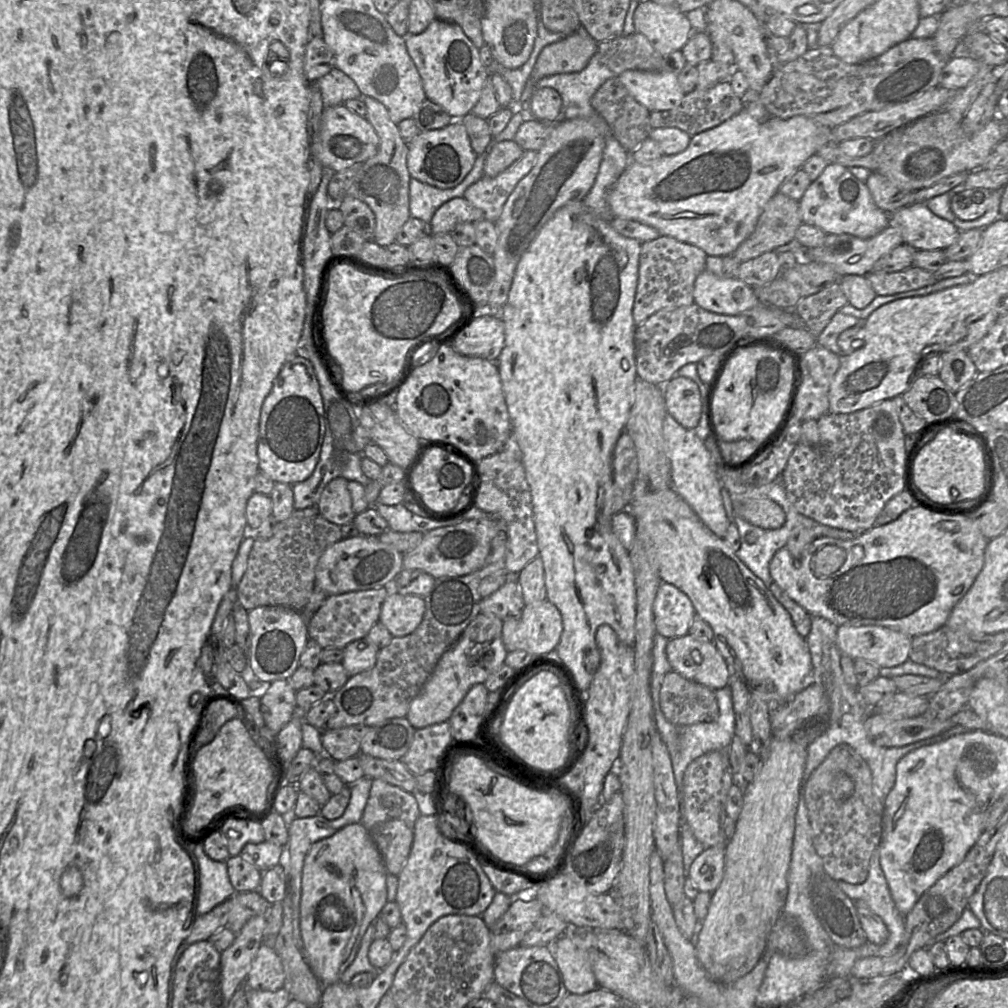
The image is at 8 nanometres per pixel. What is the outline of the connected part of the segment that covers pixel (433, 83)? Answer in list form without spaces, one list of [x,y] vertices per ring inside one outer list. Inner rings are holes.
[[[436,18],[427,29],[406,37],[406,48],[423,81],[426,98],[445,109],[453,118],[471,113],[489,77],[479,50],[454,23]]]

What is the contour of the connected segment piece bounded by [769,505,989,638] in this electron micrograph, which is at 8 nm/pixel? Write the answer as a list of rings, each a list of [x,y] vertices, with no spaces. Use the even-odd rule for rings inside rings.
[[[919,506],[903,512],[894,521],[873,526],[851,540],[835,539],[835,546],[846,552],[844,564],[826,578],[818,578],[810,569],[810,561],[826,544],[808,546],[802,561],[798,561],[786,546],[770,561],[770,576],[787,595],[811,616],[829,620],[836,626],[883,626],[910,637],[933,632],[946,625],[954,607],[965,596],[981,572],[989,540],[969,517],[934,513]]]

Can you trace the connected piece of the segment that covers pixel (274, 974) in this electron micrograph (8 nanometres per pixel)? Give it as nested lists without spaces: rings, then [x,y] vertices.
[[[263,943],[243,984],[247,990],[277,991],[284,987],[285,972],[280,957],[269,943]]]

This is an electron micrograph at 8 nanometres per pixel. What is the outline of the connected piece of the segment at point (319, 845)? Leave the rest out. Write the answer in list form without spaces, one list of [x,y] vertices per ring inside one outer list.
[[[361,822],[346,825],[310,847],[302,869],[300,931],[303,956],[322,986],[340,981],[341,975],[355,959],[367,928],[388,902],[387,874],[382,856]]]

